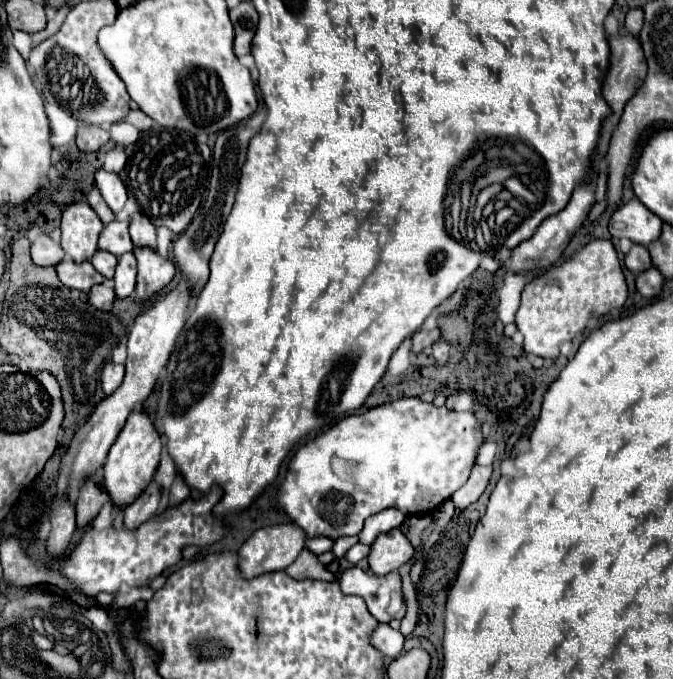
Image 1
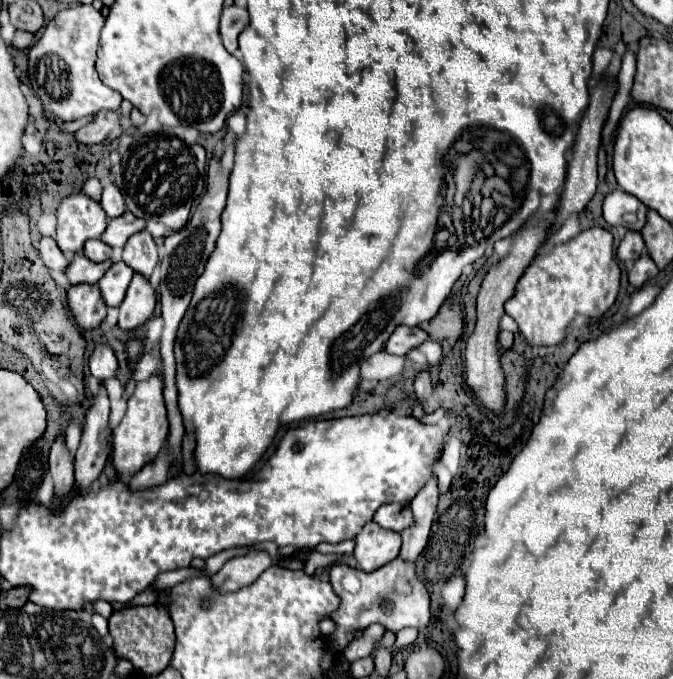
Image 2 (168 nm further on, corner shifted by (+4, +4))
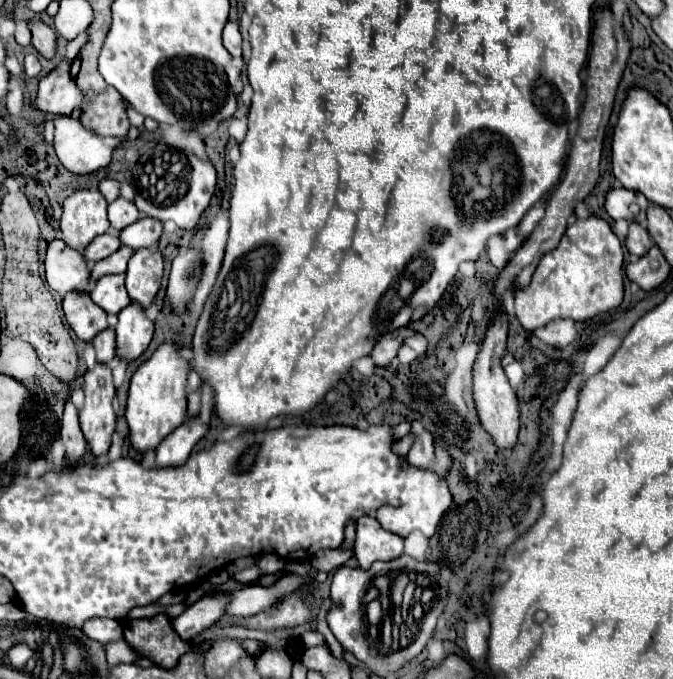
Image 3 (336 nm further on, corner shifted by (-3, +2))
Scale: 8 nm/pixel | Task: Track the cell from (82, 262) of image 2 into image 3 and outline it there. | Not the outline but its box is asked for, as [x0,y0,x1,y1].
[91,246,133,282]

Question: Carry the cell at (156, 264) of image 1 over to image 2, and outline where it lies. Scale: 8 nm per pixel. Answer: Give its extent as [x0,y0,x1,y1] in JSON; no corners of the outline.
[118,276,156,330]

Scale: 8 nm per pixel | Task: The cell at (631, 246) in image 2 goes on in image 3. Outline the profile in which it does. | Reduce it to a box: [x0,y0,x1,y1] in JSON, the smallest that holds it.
[625,222,653,256]

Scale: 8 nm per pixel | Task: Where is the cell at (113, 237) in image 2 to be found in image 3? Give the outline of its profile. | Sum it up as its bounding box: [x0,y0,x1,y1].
[119,218,163,250]

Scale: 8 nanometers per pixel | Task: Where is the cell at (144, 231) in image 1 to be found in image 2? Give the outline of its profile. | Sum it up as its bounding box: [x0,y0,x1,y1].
[122,230,158,278]

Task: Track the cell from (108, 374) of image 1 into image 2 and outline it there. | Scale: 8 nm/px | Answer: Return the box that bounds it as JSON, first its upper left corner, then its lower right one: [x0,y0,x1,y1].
[88,344,118,382]

